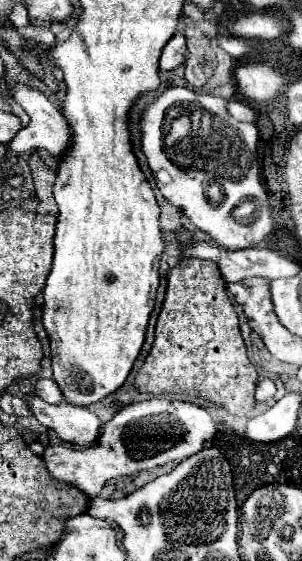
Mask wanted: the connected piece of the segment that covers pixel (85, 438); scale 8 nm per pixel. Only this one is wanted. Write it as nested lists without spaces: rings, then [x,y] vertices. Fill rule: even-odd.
[[[38,396],[26,400],[32,414],[46,428],[54,430],[60,440],[68,444],[76,444],[82,448],[96,446],[100,434],[100,418],[92,414],[88,408],[80,408],[74,404],[46,404]]]

